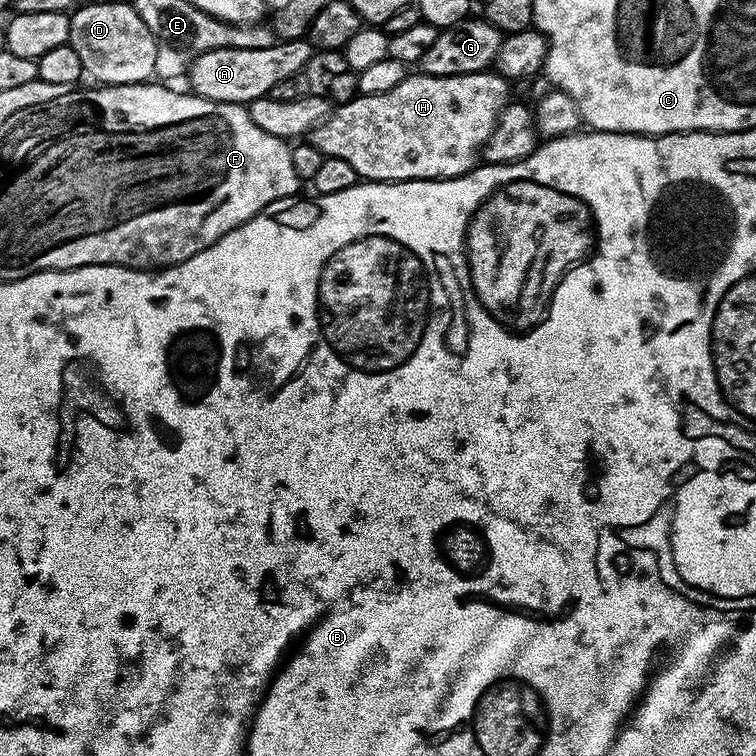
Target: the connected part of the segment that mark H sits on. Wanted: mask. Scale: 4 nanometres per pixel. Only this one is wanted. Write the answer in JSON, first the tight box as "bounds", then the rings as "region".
{"bounds":[310,70,510,182],"region":[[[489,70],[461,76],[405,75],[394,90],[381,96],[357,94],[343,101],[310,133],[310,142],[324,155],[342,158],[354,166],[357,177],[368,182],[398,180],[449,180],[477,167],[484,143],[500,120],[500,112],[510,103],[510,84],[499,72]]]}

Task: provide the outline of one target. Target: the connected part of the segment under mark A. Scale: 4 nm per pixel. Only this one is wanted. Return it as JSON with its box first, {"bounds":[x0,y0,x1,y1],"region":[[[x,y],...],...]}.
{"bounds":[186,39,313,106],"region":[[[307,39],[280,40],[265,49],[210,49],[192,61],[186,80],[192,83],[191,91],[197,96],[223,104],[246,106],[252,100],[269,95],[274,86],[278,86],[278,82],[302,70],[313,51]]]}

